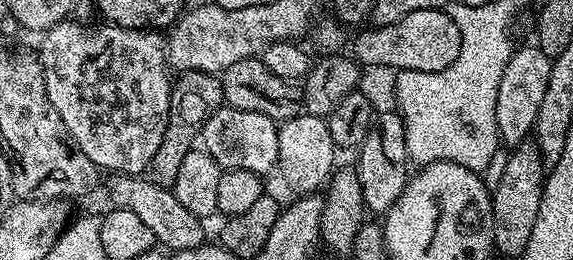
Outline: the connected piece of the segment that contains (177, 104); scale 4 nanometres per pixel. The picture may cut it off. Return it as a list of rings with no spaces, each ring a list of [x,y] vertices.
[[[186,70],[178,78],[181,79],[178,82],[176,79],[171,86],[171,108],[167,132],[163,132],[163,142],[159,144],[159,150],[155,152],[153,162],[148,168],[154,184],[166,188],[173,187],[175,176],[179,176],[179,164],[183,164],[183,156],[187,156],[187,152],[194,149],[206,120],[221,109],[225,100],[221,79],[216,74]]]

